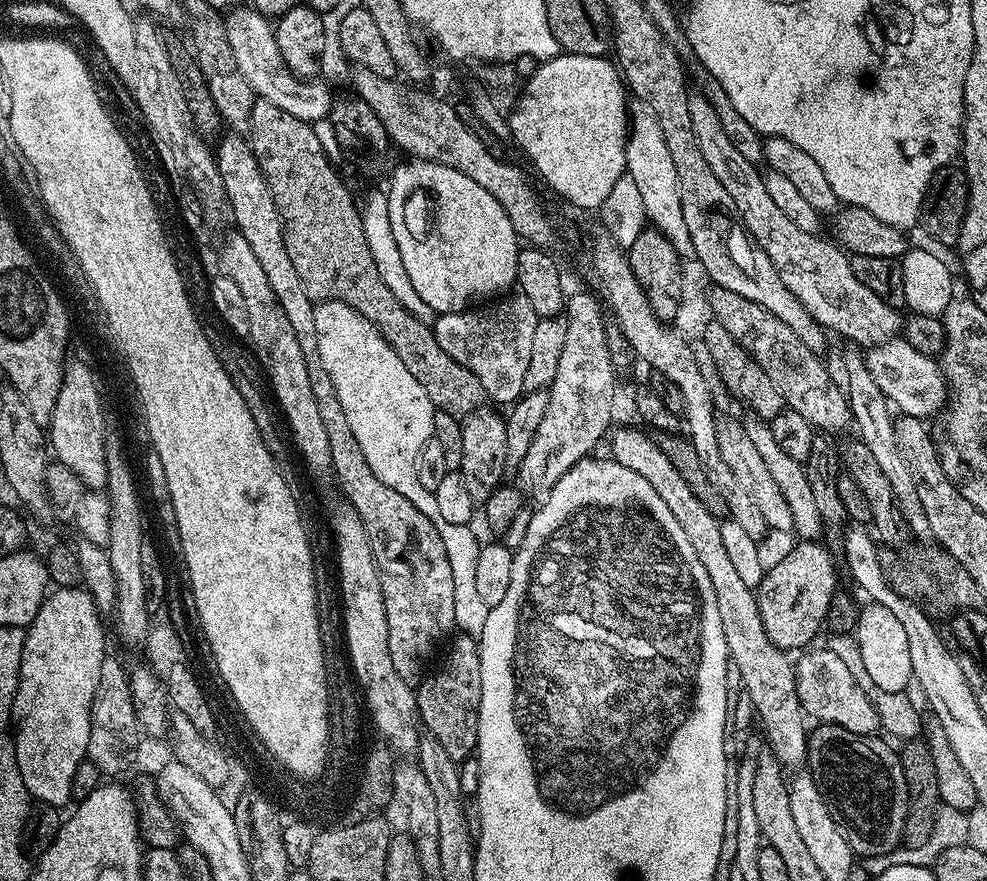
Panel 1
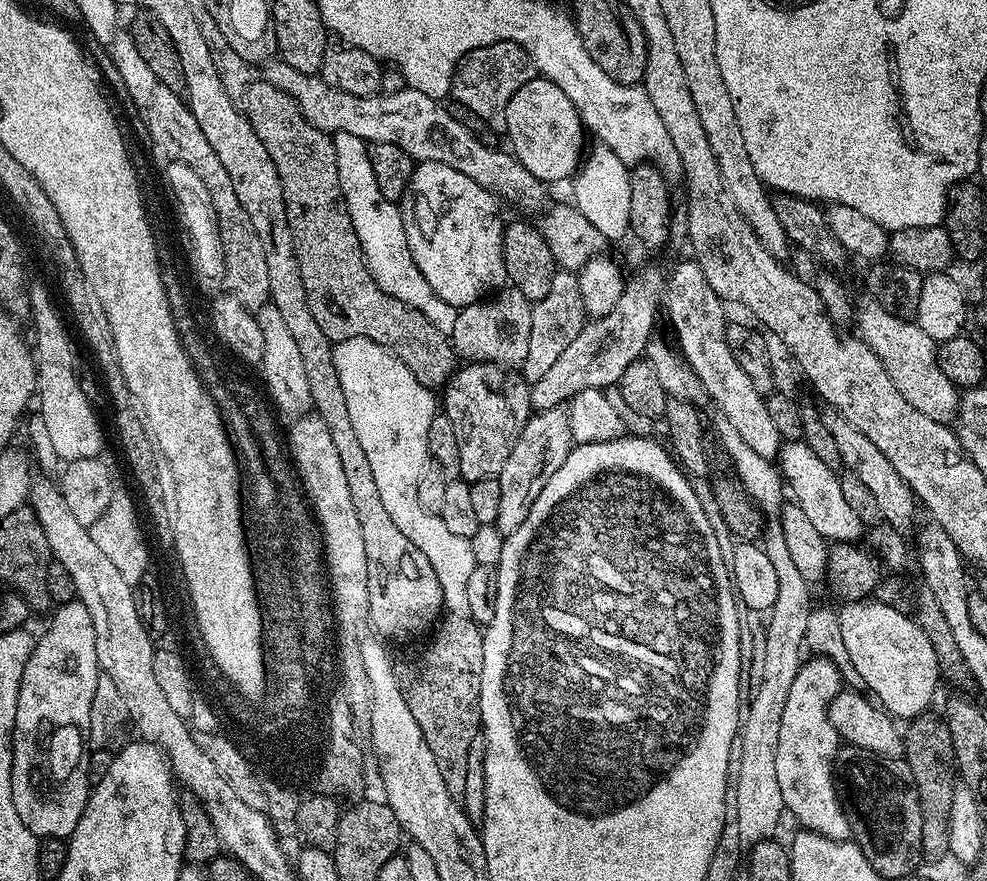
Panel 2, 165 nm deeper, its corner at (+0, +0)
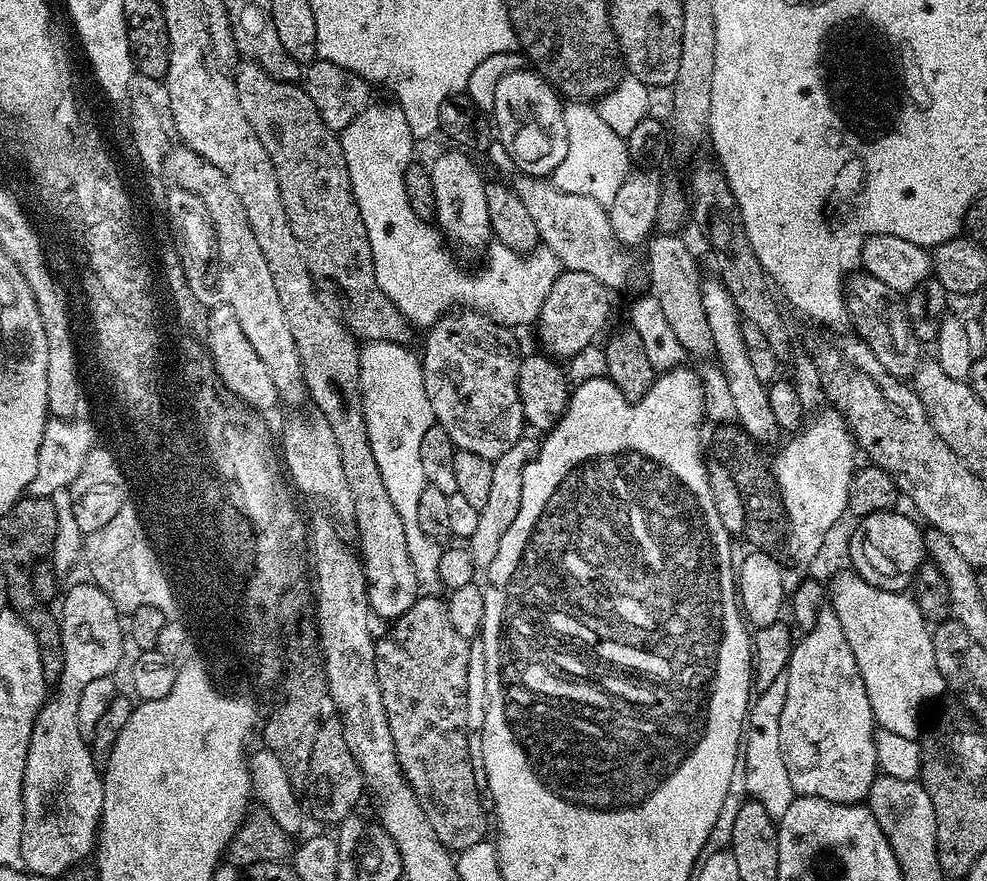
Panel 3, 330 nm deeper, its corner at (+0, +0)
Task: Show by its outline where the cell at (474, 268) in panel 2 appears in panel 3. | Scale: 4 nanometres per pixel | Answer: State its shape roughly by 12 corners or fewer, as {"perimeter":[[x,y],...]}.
{"perimeter":[[463,150],[430,164],[435,223],[449,241],[493,239],[485,177]]}

